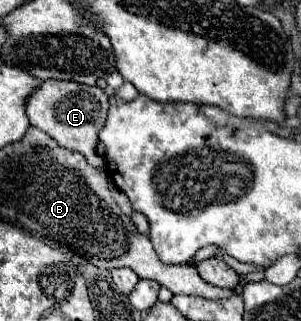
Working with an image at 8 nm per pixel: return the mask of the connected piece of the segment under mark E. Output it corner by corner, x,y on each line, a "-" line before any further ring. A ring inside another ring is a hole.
43,80
39,88
25,102
25,112
31,126
55,138
63,148
83,152
83,156
97,170
105,168
105,162
101,156
97,156
95,148
99,142
97,134
99,130
103,130
107,120
107,110
109,110
109,100
101,88
77,84
77,82
63,82
63,80

